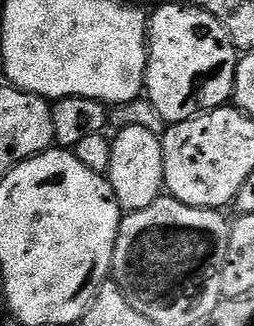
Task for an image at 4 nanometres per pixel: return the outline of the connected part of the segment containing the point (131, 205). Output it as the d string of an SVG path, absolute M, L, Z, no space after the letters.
M125 127L114 134L106 179L113 187L120 210L132 213L149 207L164 196L165 159L161 137L145 127Z

